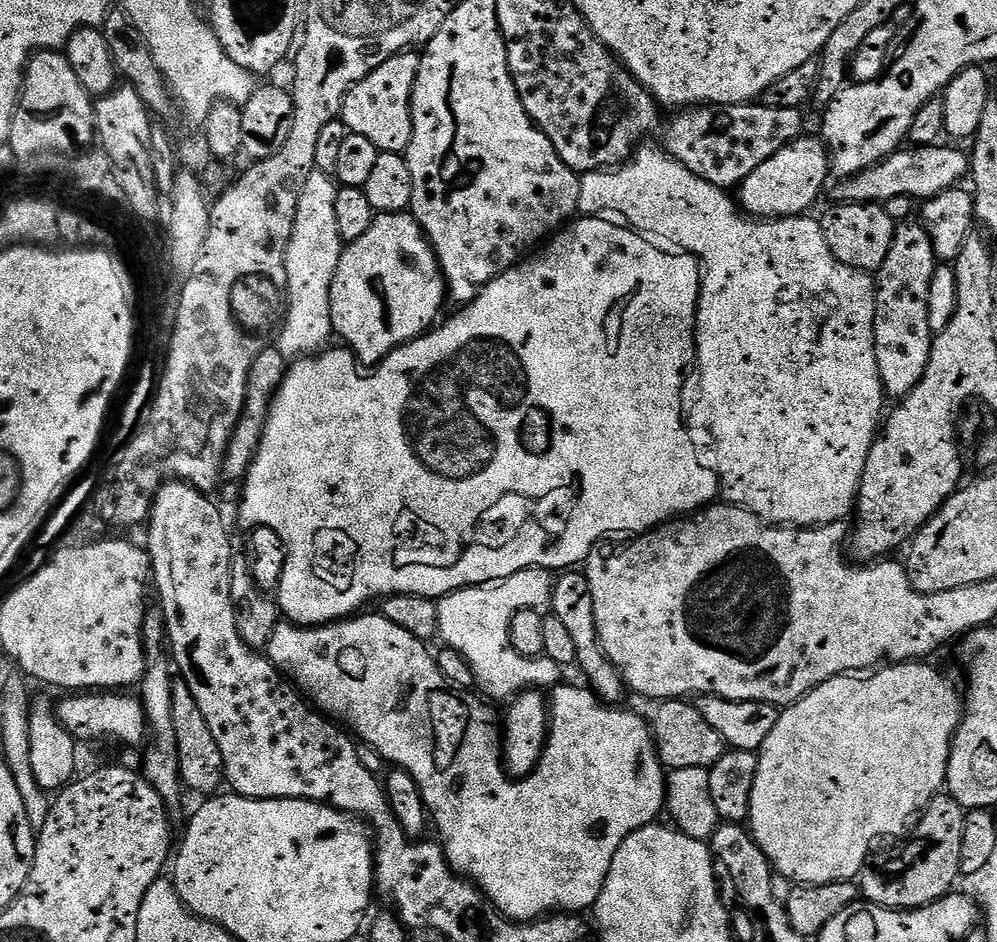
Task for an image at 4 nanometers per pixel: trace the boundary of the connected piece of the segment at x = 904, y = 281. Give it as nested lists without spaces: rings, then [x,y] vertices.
[[[904,222],[890,242],[890,254],[875,273],[876,309],[874,310],[874,354],[878,374],[889,397],[903,398],[910,394],[930,362],[934,333],[930,330],[930,278],[938,266],[930,234],[919,222]]]

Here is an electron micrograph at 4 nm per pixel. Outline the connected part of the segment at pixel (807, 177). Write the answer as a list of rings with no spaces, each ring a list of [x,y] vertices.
[[[805,134],[792,144],[786,145],[774,158],[766,158],[750,178],[746,178],[738,189],[738,204],[753,218],[778,220],[786,216],[799,216],[809,211],[808,207],[820,196],[820,191],[829,183],[830,157],[823,139],[816,140]]]

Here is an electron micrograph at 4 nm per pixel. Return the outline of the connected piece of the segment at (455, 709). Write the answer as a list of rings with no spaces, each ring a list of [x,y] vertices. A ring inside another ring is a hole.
[[[357,614],[346,620],[338,620],[335,624],[321,624],[319,626],[297,626],[291,622],[281,622],[270,634],[270,642],[266,649],[268,661],[297,689],[302,690],[303,695],[319,711],[335,718],[349,733],[355,734],[363,743],[369,744],[389,765],[404,771],[417,783],[421,798],[427,808],[427,815],[431,823],[436,823],[440,831],[439,843],[444,850],[444,856],[449,866],[459,876],[472,881],[488,900],[495,906],[496,911],[502,916],[517,922],[538,920],[541,916],[549,914],[584,914],[584,911],[595,909],[596,899],[602,894],[602,886],[606,882],[606,874],[610,874],[610,862],[614,862],[614,854],[618,854],[618,846],[634,830],[645,828],[653,823],[656,816],[665,811],[665,785],[666,769],[660,762],[660,756],[656,752],[656,739],[652,736],[652,730],[647,719],[643,720],[636,712],[627,712],[624,706],[605,704],[591,688],[576,684],[561,682],[551,689],[550,695],[550,719],[548,722],[548,739],[544,746],[544,752],[540,756],[540,762],[530,776],[513,778],[506,771],[503,763],[492,764],[492,708],[491,703],[483,699],[476,700],[477,693],[472,690],[451,687],[444,680],[440,668],[436,665],[436,657],[430,651],[429,645],[423,640],[414,638],[414,634],[406,634],[402,626],[394,626],[386,617],[373,614],[364,616]]]

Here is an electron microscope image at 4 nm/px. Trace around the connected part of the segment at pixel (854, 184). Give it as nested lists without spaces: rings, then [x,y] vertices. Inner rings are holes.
[[[912,146],[905,150],[897,150],[881,164],[862,170],[859,176],[846,176],[833,183],[832,200],[842,204],[883,204],[890,198],[911,196],[913,201],[923,202],[931,196],[942,194],[948,188],[957,187],[960,180],[969,175],[970,156],[967,151],[959,152],[956,148],[940,148],[941,146]]]

